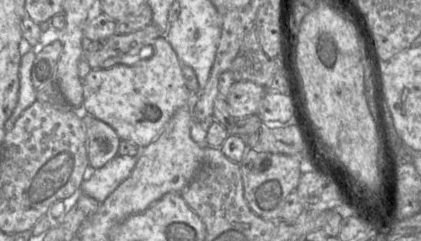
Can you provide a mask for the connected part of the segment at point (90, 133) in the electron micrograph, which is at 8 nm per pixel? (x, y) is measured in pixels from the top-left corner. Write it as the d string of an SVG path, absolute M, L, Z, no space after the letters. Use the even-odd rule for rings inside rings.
M82 113L82 122L89 165L93 170L100 169L118 156L121 139L110 125L92 115Z

